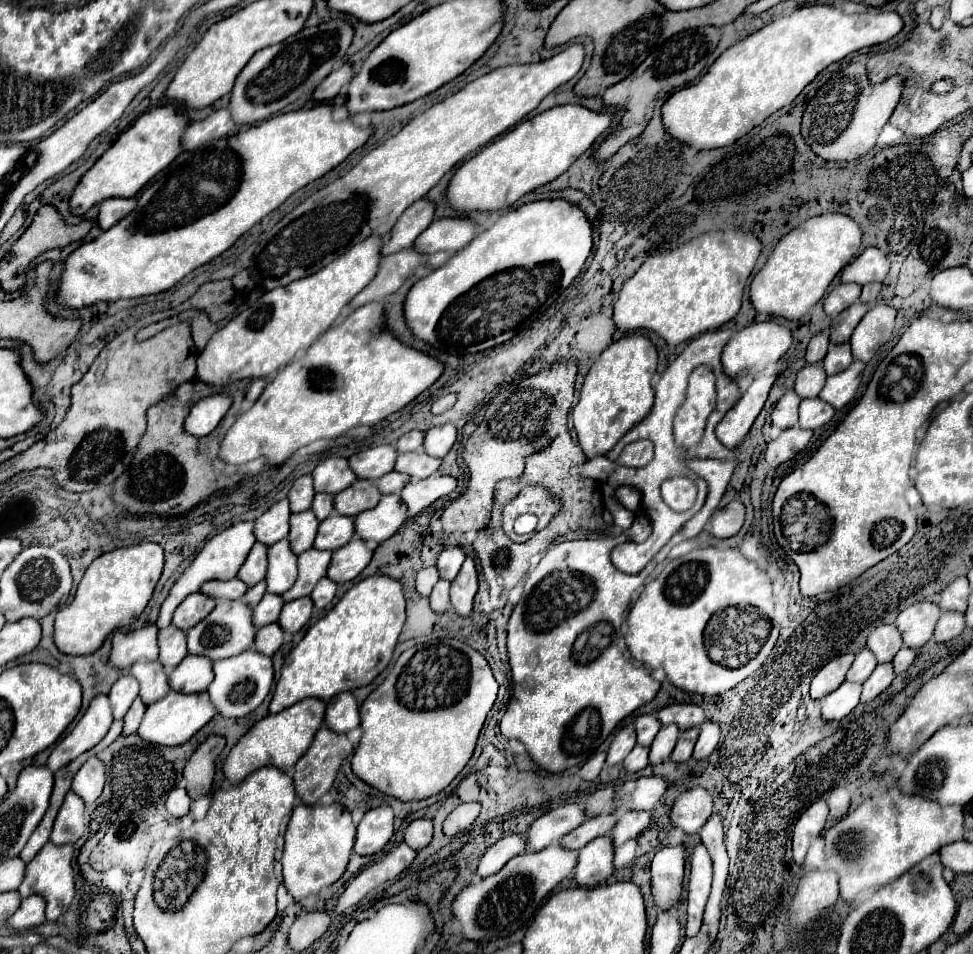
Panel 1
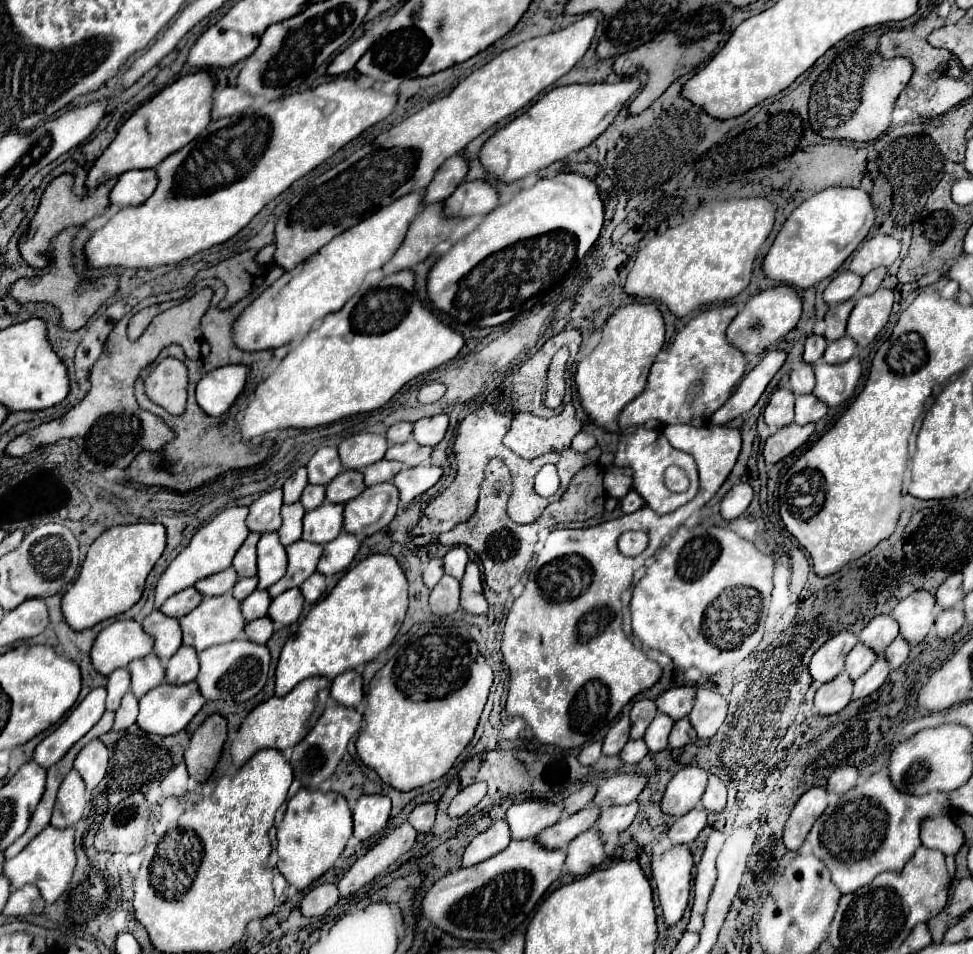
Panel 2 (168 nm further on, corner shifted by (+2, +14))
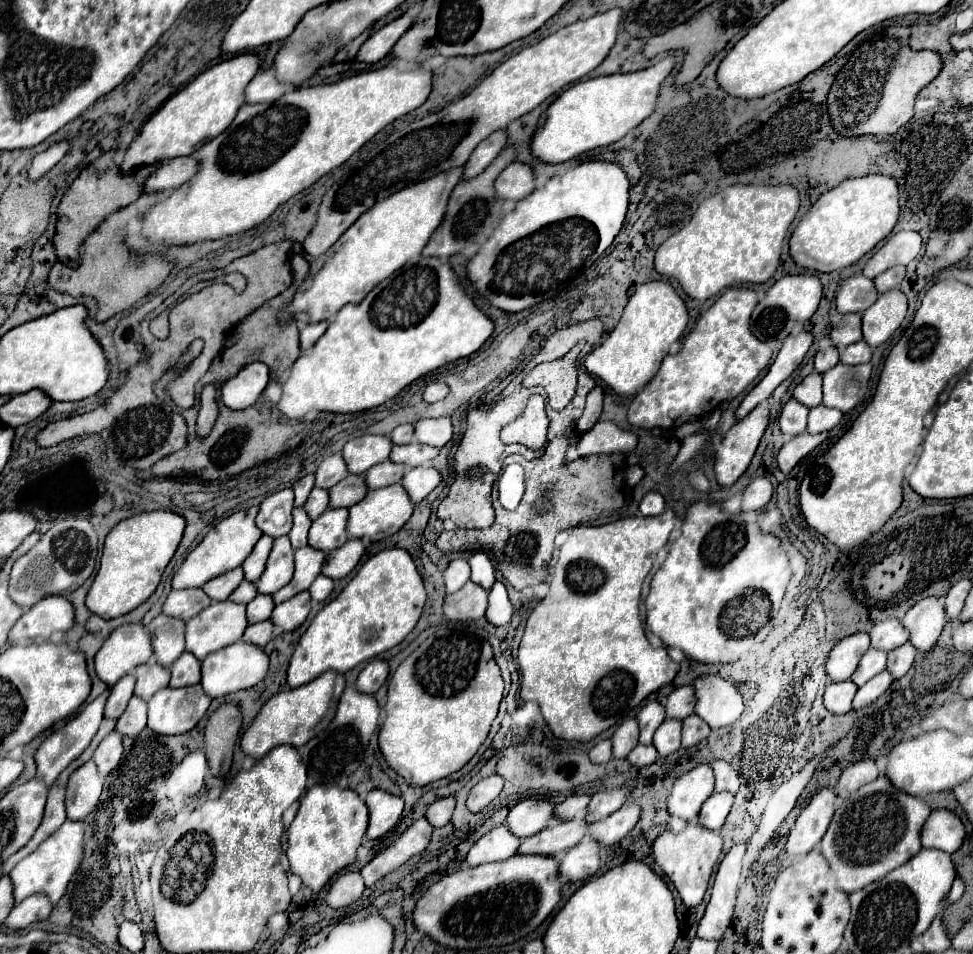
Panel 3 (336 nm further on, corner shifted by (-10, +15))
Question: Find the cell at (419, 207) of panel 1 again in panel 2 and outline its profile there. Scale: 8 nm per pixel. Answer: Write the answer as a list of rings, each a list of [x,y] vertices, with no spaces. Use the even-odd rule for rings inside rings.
[[[454,155],[450,159],[446,159],[444,165],[436,171],[430,185],[426,187],[426,193],[422,197],[422,205],[440,203],[446,197],[450,197],[454,193],[454,189],[462,183],[466,171],[468,171],[468,165],[462,155]]]

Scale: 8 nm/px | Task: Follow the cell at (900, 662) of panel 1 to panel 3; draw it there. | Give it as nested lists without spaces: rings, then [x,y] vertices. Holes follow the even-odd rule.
[[[906,642],[906,644],[902,644],[902,648],[896,648],[894,652],[888,654],[886,670],[892,674],[894,680],[900,680],[910,670],[914,656],[916,656],[916,648],[910,642]]]

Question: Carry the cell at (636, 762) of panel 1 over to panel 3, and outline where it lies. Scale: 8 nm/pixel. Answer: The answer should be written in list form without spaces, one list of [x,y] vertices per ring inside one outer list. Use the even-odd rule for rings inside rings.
[[[638,744],[630,754],[628,754],[628,762],[636,768],[642,768],[642,766],[650,766],[654,764],[654,760],[658,758],[658,752],[656,748],[650,744],[650,746],[644,746],[644,744]]]

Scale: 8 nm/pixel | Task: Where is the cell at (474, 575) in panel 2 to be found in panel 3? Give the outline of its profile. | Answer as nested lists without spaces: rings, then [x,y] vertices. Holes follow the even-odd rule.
[[[496,582],[494,588],[488,592],[488,610],[486,610],[488,622],[494,626],[506,626],[506,624],[510,624],[512,612],[514,612],[514,608],[508,598],[506,586],[502,582]]]

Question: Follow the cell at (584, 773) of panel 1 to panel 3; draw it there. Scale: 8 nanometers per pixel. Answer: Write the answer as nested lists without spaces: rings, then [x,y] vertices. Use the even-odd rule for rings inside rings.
[[[602,740],[602,742],[598,742],[592,750],[590,750],[590,760],[594,762],[594,764],[604,764],[604,762],[608,762],[612,758],[612,744],[610,744],[610,740]]]

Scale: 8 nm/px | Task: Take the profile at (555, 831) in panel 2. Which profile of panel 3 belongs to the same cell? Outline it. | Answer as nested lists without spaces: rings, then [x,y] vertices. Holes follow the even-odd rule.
[[[574,818],[568,822],[552,822],[536,836],[522,840],[518,854],[546,854],[546,856],[560,856],[564,850],[576,846],[586,834],[586,822],[582,818]]]

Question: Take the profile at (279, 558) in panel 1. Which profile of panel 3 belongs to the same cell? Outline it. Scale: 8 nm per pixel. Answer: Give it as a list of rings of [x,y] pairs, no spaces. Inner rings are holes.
[[[288,536],[276,538],[266,570],[256,582],[258,592],[260,594],[278,592],[282,586],[286,586],[292,580],[292,572],[294,572],[294,550],[290,546],[290,540]]]

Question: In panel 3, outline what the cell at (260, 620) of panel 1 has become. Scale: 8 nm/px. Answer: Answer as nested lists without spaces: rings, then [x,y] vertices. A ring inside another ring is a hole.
[[[256,596],[248,606],[246,606],[246,618],[248,618],[248,624],[256,624],[256,622],[262,622],[266,618],[270,618],[274,610],[274,602],[272,602],[272,596]]]

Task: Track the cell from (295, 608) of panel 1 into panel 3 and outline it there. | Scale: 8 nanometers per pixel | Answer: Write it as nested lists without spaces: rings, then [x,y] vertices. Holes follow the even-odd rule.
[[[300,592],[298,596],[278,604],[274,608],[270,620],[282,632],[290,632],[290,630],[296,630],[308,618],[308,612],[310,612],[310,594]]]

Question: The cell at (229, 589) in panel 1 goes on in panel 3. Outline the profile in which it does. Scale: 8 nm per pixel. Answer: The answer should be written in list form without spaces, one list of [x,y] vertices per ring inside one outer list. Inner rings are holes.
[[[234,568],[234,570],[230,570],[230,572],[226,572],[226,574],[222,574],[222,576],[214,578],[214,580],[210,580],[210,582],[206,582],[206,584],[202,586],[202,590],[204,590],[212,600],[222,602],[222,600],[228,600],[228,596],[234,592],[234,588],[238,588],[238,584],[240,584],[242,580],[244,580],[242,568]]]

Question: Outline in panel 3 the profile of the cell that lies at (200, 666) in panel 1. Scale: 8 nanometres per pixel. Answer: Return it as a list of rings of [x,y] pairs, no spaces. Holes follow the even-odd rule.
[[[184,652],[170,668],[170,688],[182,688],[182,686],[192,686],[198,684],[200,680],[200,662],[190,654]]]

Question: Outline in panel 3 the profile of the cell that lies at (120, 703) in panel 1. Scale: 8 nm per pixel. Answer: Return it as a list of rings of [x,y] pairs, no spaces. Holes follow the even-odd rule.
[[[126,674],[120,682],[116,682],[116,686],[110,688],[110,696],[106,700],[106,708],[104,708],[104,716],[106,718],[114,718],[118,720],[126,706],[128,706],[128,700],[132,698],[134,694],[134,676],[132,674]]]

